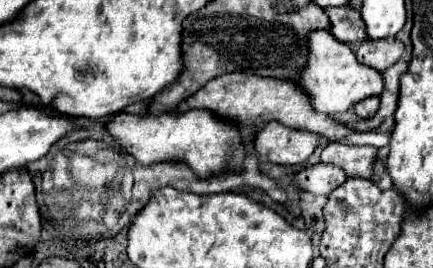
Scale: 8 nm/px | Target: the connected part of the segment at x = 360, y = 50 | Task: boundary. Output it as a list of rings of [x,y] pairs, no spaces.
[[[391,37],[391,39],[367,39],[357,47],[357,59],[363,65],[369,65],[377,71],[385,71],[387,67],[395,65],[405,53],[405,45]]]

